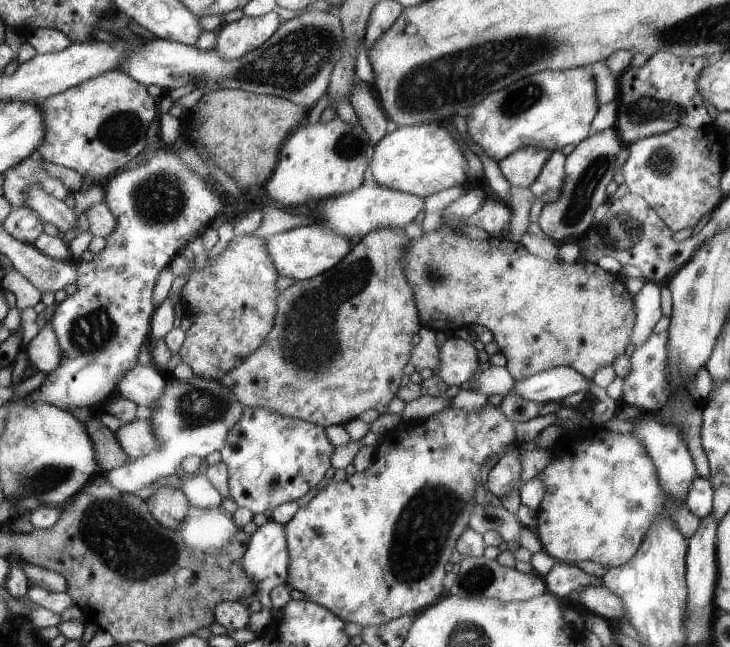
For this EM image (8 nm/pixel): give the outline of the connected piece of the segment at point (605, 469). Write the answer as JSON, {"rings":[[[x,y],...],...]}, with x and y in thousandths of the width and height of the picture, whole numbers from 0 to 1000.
{"rings":[[[811,657],[811,660],[788,658],[778,671],[767,677],[767,683],[763,683],[763,689],[764,696],[762,697],[762,702],[759,702],[755,717],[737,733],[737,736],[745,743],[747,765],[736,787],[738,810],[737,818],[733,821],[736,832],[744,844],[745,853],[751,855],[763,867],[782,873],[800,870],[803,867],[814,867],[815,870],[825,870],[833,878],[858,872],[875,850],[885,825],[888,825],[890,816],[893,816],[896,807],[899,807],[901,796],[915,796],[916,799],[921,799],[940,833],[945,833],[951,827],[951,822],[955,822],[956,816],[960,815],[960,804],[953,801],[953,798],[945,791],[942,782],[934,779],[932,773],[915,768],[911,764],[911,757],[904,748],[904,739],[896,711],[889,703],[884,689],[866,669],[840,669],[826,658],[815,657]]]}

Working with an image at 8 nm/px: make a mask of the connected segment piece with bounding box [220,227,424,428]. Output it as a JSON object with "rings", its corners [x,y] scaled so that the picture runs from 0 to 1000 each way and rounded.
{"rings":[[[552,351],[518,352],[518,355],[510,355],[507,362],[501,362],[499,368],[486,372],[484,386],[455,417],[442,420],[430,430],[405,434],[404,439],[400,439],[400,442],[381,456],[379,488],[375,493],[375,504],[364,518],[362,529],[345,547],[341,547],[332,558],[332,563],[327,563],[307,581],[301,590],[310,595],[337,629],[382,637],[389,643],[438,657],[441,662],[448,662],[453,655],[468,655],[473,658],[505,631],[512,631],[521,640],[532,638],[534,621],[540,618],[540,612],[542,612],[542,606],[548,600],[551,572],[559,563],[559,556],[564,553],[567,538],[564,519],[570,513],[575,513],[575,507],[581,507],[571,478],[566,444],[555,425],[556,380],[559,380],[559,368],[553,365]]]}

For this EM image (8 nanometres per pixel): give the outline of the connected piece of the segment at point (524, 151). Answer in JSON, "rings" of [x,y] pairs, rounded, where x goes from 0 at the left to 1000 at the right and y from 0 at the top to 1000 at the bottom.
{"rings":[[[730,226],[708,229],[684,252],[688,269],[701,289],[725,289],[741,269],[758,235]]]}

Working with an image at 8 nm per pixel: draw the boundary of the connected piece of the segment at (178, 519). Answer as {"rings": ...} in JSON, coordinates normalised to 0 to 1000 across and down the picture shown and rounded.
{"rings":[[[222,751],[200,770],[210,796],[227,816],[247,816],[259,794],[259,771],[238,751]]]}

